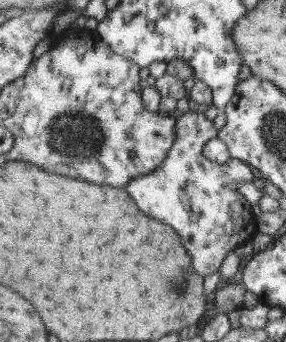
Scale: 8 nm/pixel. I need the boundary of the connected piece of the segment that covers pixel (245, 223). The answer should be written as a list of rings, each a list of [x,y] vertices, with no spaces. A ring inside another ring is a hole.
[[[193,108],[190,113],[177,114],[176,130],[175,145],[163,165],[150,174],[132,180],[128,184],[128,192],[132,194],[132,198],[136,198],[140,210],[172,226],[182,236],[184,246],[188,246],[188,252],[192,254],[196,270],[201,275],[208,276],[220,270],[229,252],[236,250],[236,247],[246,241],[250,241],[258,232],[257,217],[254,216],[252,210],[242,210],[242,206],[248,206],[248,200],[238,192],[238,182],[252,182],[254,172],[250,170],[250,164],[238,158],[220,164],[207,157],[206,145],[219,136],[219,131],[212,119],[204,116],[203,109]]]

